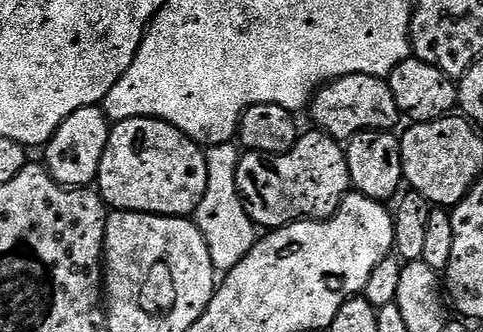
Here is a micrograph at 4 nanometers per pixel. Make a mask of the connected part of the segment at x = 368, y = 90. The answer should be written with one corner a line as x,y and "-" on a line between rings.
368,74
342,76
323,84
314,93
308,105
309,112
311,118
318,123
315,125
339,142
351,140
358,132
388,132
397,129
400,121
396,98
392,98
389,83
381,76

